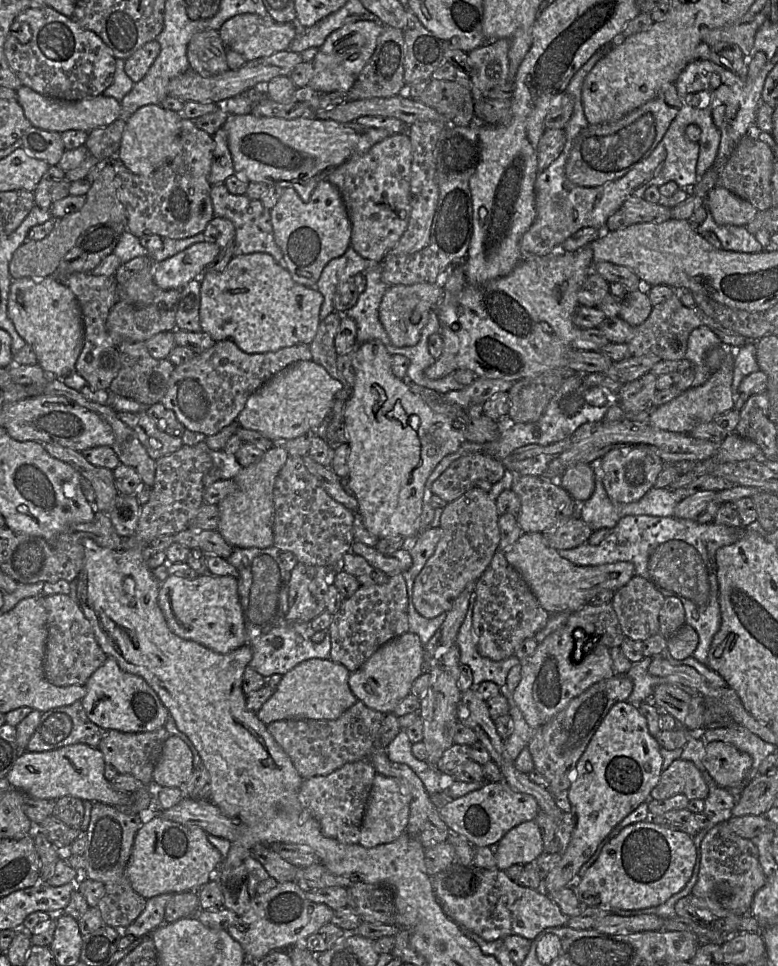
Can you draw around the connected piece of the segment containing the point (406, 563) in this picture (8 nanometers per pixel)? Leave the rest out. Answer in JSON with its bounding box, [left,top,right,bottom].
[351,541,412,574]

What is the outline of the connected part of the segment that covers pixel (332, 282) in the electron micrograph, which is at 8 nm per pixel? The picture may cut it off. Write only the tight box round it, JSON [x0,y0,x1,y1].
[316,246,375,320]

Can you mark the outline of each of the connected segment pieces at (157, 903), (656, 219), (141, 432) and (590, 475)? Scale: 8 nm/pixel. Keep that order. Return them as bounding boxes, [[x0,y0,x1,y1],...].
[[123,894,173,939],[605,198,671,231],[133,410,184,461],[556,463,595,504]]

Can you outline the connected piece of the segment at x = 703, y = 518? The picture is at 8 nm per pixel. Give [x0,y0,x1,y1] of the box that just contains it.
[673,491,721,524]

